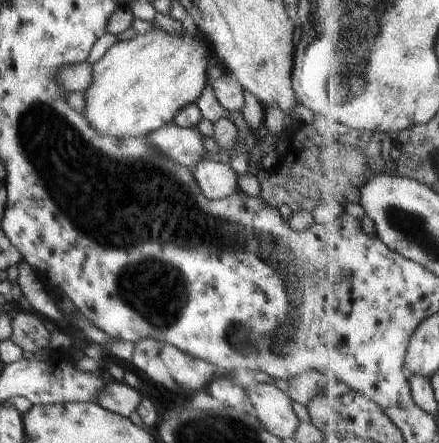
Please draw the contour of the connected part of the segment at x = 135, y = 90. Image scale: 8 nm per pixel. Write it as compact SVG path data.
M153 29L145 35L137 34L132 38L119 40L105 55L93 63L91 85L83 91L85 105L81 115L91 121L91 125L111 137L143 137L174 121L175 114L186 105L195 104L205 85L209 83L207 59L211 47L205 40L193 39L184 33L169 35L165 31Z

